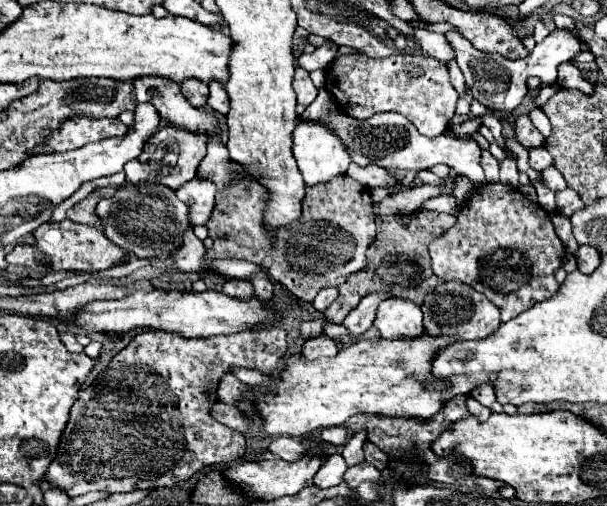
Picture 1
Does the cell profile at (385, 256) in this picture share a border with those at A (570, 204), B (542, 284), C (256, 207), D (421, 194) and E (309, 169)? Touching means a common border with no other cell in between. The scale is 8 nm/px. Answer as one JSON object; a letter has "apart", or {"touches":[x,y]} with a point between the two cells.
{"A":"apart","B":{"touches":[428,250]},"C":{"touches":[365,254]},"D":{"touches":[386,215]},"E":"apart"}

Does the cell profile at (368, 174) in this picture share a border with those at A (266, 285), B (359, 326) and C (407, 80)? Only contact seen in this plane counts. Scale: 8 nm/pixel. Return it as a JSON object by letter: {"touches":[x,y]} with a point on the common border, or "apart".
{"A":"apart","B":"apart","C":"apart"}

